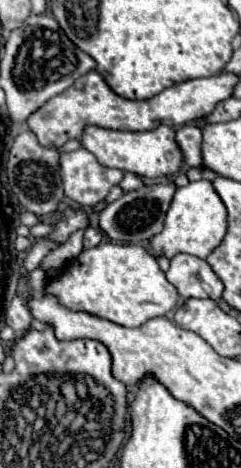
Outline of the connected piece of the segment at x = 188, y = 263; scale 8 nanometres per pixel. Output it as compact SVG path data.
M180 253L170 259L170 269L166 273L168 281L178 289L182 297L210 297L214 301L222 299L222 281L216 277L212 267L194 255Z

